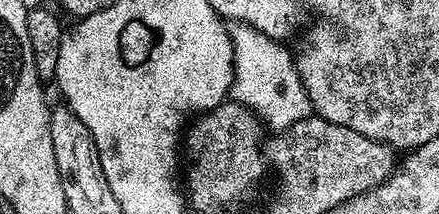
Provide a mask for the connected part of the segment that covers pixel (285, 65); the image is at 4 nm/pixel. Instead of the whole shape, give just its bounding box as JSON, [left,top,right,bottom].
[229,22,311,132]

